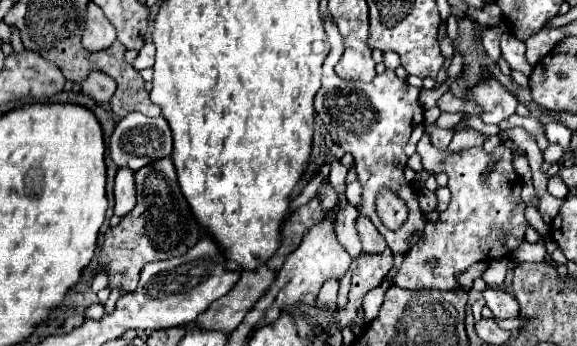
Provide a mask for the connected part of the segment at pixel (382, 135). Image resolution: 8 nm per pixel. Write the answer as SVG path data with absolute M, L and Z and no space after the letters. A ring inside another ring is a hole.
M326 18L324 26L326 26L326 34L328 34L328 42L330 42L332 50L322 66L322 88L318 90L318 94L314 98L316 112L322 118L332 140L354 156L358 182L362 184L362 202L358 206L358 212L372 220L372 224L386 238L386 242L394 254L406 254L412 246L418 244L420 234L422 234L424 226L428 224L424 218L424 212L420 208L420 202L418 202L418 188L412 182L406 182L406 178L402 176L408 158L416 152L416 144L426 132L424 130L424 108L418 104L420 88L414 88L406 80L396 78L396 74L392 70L376 74L374 80L368 84L346 82L342 78L338 78L334 72L334 64L342 56L344 44L336 30L336 24L330 18ZM382 186L392 188L410 208L408 220L398 230L386 228L374 210L374 200Z

